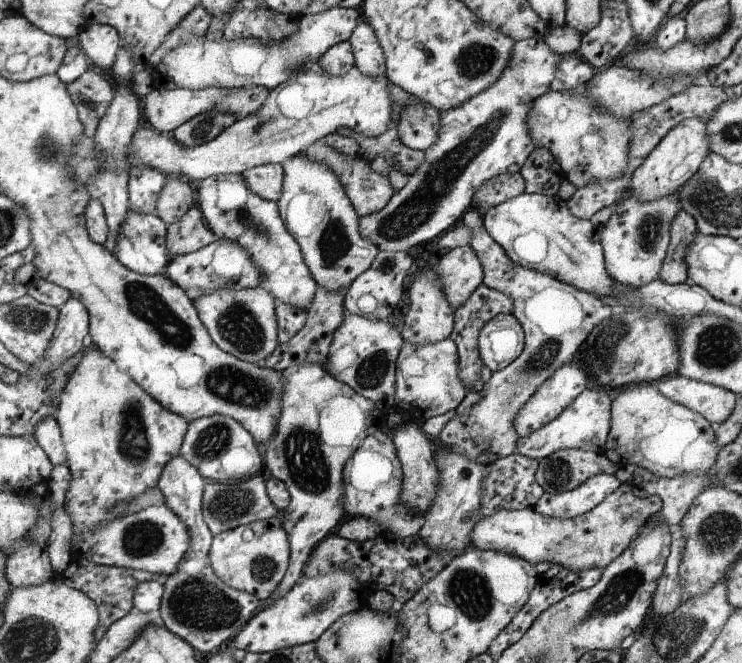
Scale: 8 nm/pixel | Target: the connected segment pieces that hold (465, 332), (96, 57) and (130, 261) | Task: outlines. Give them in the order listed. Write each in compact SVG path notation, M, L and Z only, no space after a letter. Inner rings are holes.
M481 284L473 296L465 302L461 308L455 310L456 325L450 339L455 340L460 353L461 366L461 380L465 380L465 384L476 384L481 378L481 370L483 370L483 360L481 359L479 349L479 338L481 330L499 316L499 314L511 314L515 308L515 302L509 294L495 290L495 288L488 288L485 284Z
M109 24L89 25L78 38L83 51L96 69L109 70L115 66L124 42L117 28Z
M130 210L128 218L123 222L116 257L133 272L166 274L172 260L168 250L168 225L158 215L145 215Z

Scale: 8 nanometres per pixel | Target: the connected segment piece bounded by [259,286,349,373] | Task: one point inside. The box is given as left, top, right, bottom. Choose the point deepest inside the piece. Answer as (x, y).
(312, 345)

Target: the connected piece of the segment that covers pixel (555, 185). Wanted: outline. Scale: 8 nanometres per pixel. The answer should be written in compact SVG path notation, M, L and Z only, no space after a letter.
M536 148L521 170L526 181L526 193L556 196L566 179L565 172L549 148Z

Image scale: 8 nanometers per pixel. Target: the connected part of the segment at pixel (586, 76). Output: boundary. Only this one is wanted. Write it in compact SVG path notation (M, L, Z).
M579 54L564 55L561 68L557 68L557 78L553 80L552 91L567 93L593 80L597 69Z

